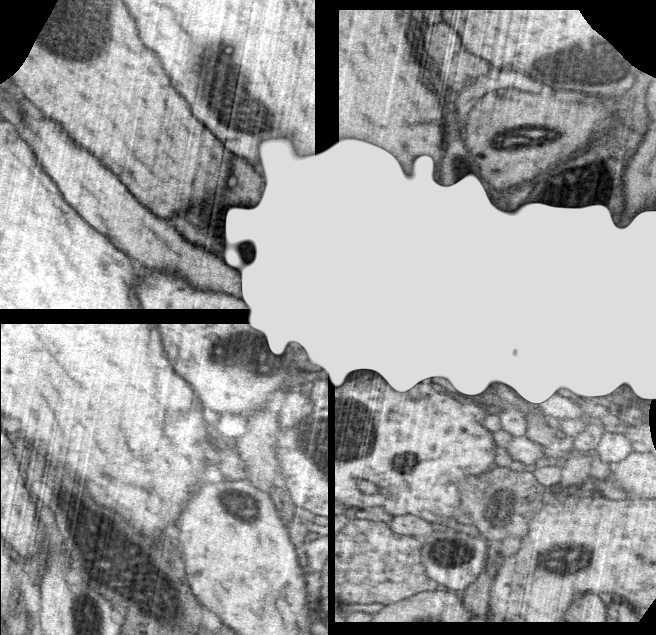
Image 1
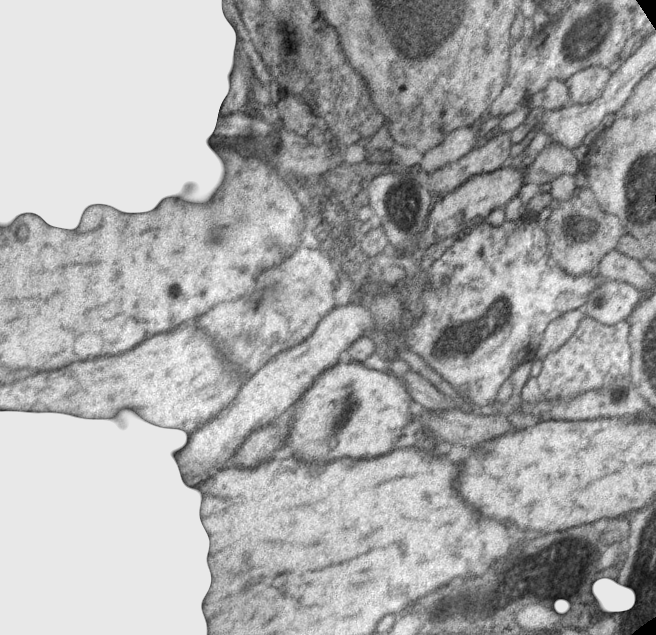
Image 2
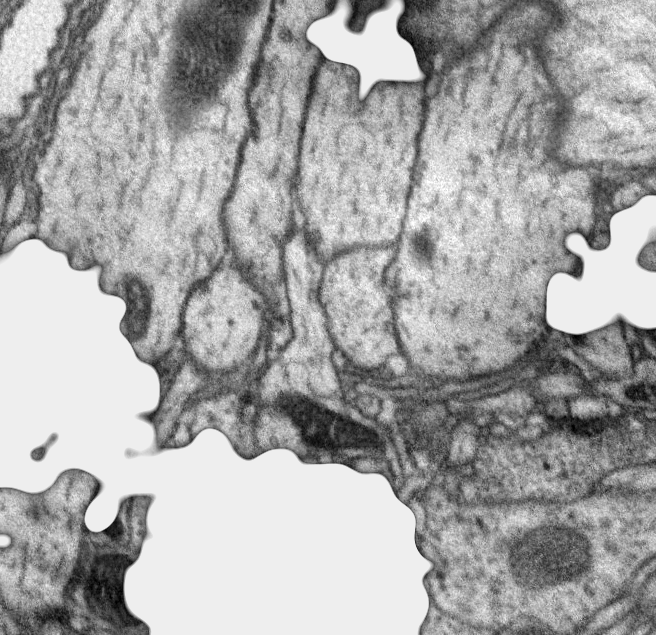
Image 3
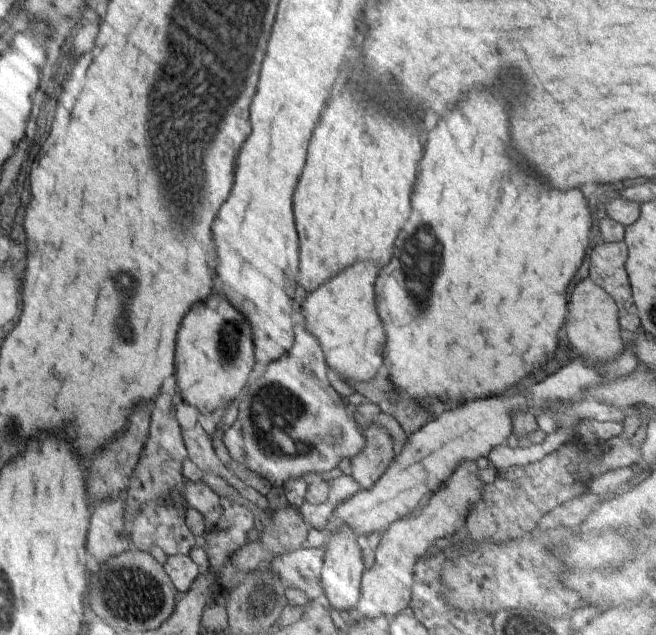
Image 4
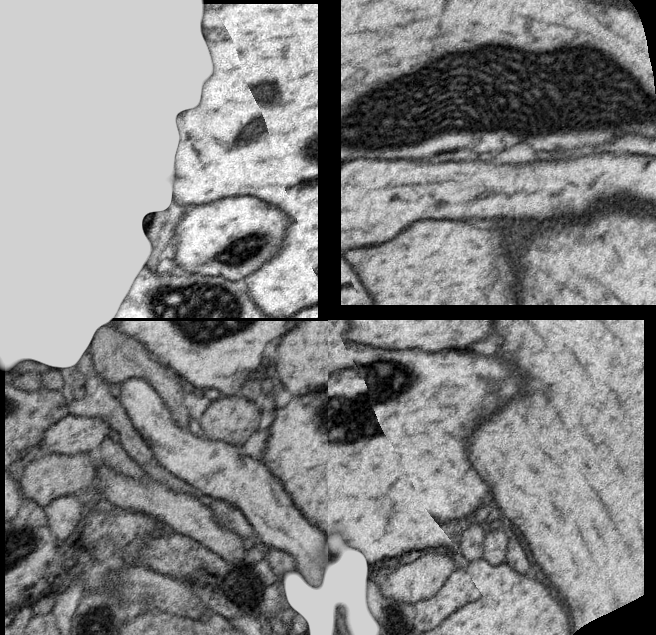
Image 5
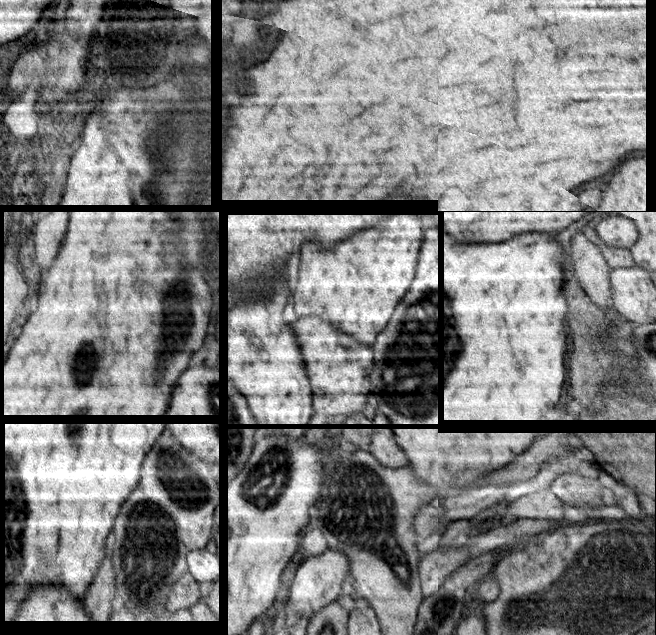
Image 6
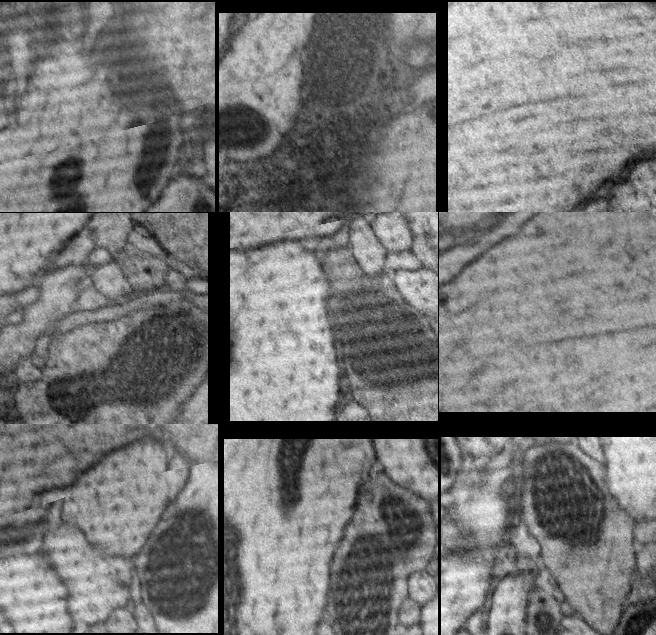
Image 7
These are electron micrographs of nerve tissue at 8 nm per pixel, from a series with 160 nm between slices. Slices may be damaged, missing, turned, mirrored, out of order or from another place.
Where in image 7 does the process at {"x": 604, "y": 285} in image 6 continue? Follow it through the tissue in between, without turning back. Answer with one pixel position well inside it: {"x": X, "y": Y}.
{"x": 370, "y": 256}

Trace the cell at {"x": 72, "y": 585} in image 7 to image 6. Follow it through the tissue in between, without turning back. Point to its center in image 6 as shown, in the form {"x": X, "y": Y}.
{"x": 339, "y": 368}

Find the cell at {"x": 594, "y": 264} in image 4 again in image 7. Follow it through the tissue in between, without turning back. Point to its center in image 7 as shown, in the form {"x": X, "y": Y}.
{"x": 423, "y": 290}

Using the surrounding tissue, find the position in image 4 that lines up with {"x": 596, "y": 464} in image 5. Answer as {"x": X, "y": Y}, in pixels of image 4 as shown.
{"x": 569, "y": 94}

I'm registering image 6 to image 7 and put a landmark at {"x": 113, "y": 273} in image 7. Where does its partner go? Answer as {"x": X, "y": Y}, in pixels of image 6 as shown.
{"x": 561, "y": 500}

